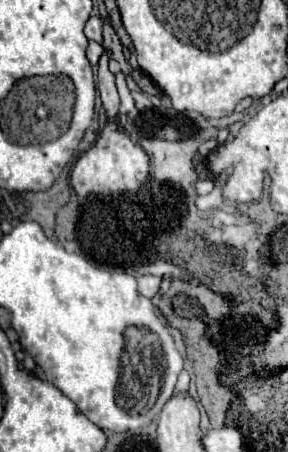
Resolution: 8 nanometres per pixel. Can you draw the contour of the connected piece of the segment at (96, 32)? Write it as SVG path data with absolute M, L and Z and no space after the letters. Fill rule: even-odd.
M90 16L90 20L86 22L86 28L84 28L88 40L94 40L98 44L102 44L102 20L98 16Z

